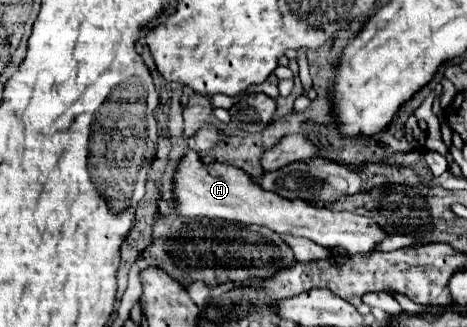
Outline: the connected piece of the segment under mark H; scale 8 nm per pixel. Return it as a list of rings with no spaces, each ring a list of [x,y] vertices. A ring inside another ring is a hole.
[[[188,150],[178,162],[174,176],[174,208],[180,216],[208,216],[222,218],[240,224],[266,226],[278,234],[304,236],[326,248],[342,248],[350,256],[368,256],[388,236],[388,232],[372,218],[358,216],[354,212],[334,212],[328,208],[310,206],[304,200],[286,200],[274,192],[260,188],[246,172],[230,164],[204,164],[198,152]]]

